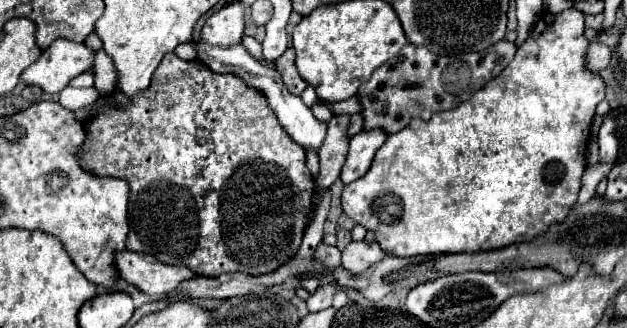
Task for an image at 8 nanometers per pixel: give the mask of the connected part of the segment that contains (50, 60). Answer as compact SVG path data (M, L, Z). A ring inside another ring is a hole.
M57 39L41 57L23 71L21 81L25 85L37 85L45 93L59 93L67 83L89 71L93 65L93 51L83 43Z

